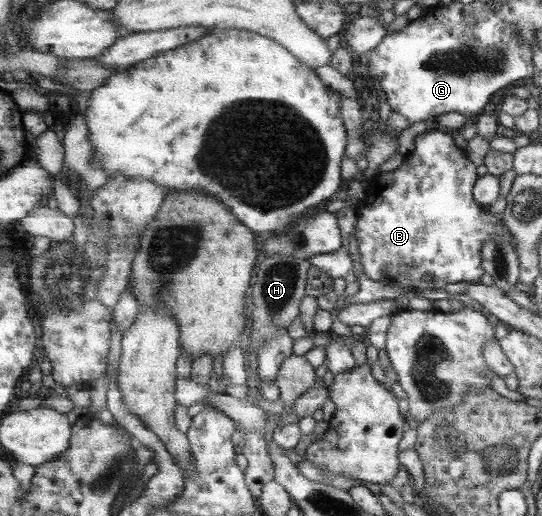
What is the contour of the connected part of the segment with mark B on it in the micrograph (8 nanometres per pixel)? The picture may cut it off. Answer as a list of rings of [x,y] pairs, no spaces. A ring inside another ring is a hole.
[[[439,128],[417,134],[413,141],[414,150],[404,157],[397,169],[386,173],[385,185],[371,192],[369,198],[356,207],[355,236],[364,273],[369,279],[383,283],[387,288],[397,285],[417,290],[439,290],[447,287],[447,283],[479,283],[486,272],[482,265],[484,241],[505,238],[517,250],[516,238],[506,228],[501,216],[487,214],[487,207],[476,201],[474,189],[480,179],[477,165],[467,157],[465,149],[455,145],[455,138]],[[425,273],[433,275],[433,281],[423,280]]]

